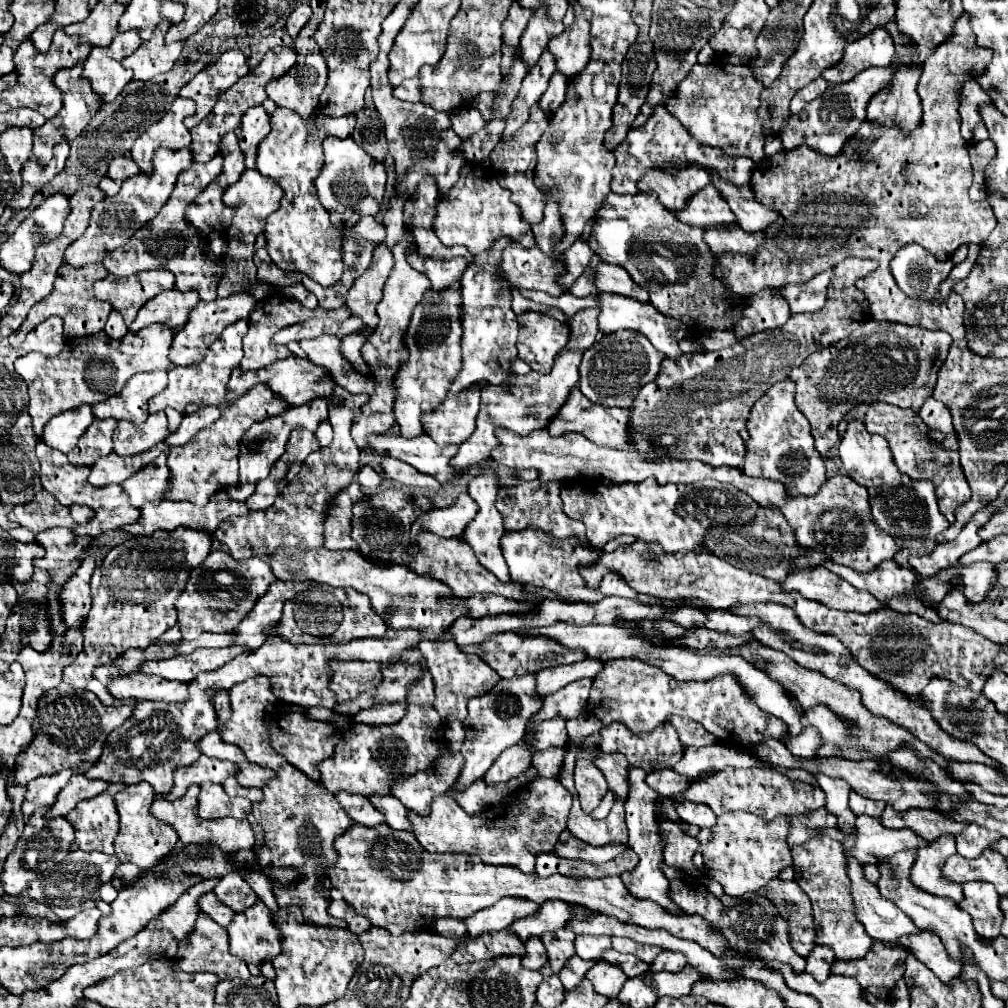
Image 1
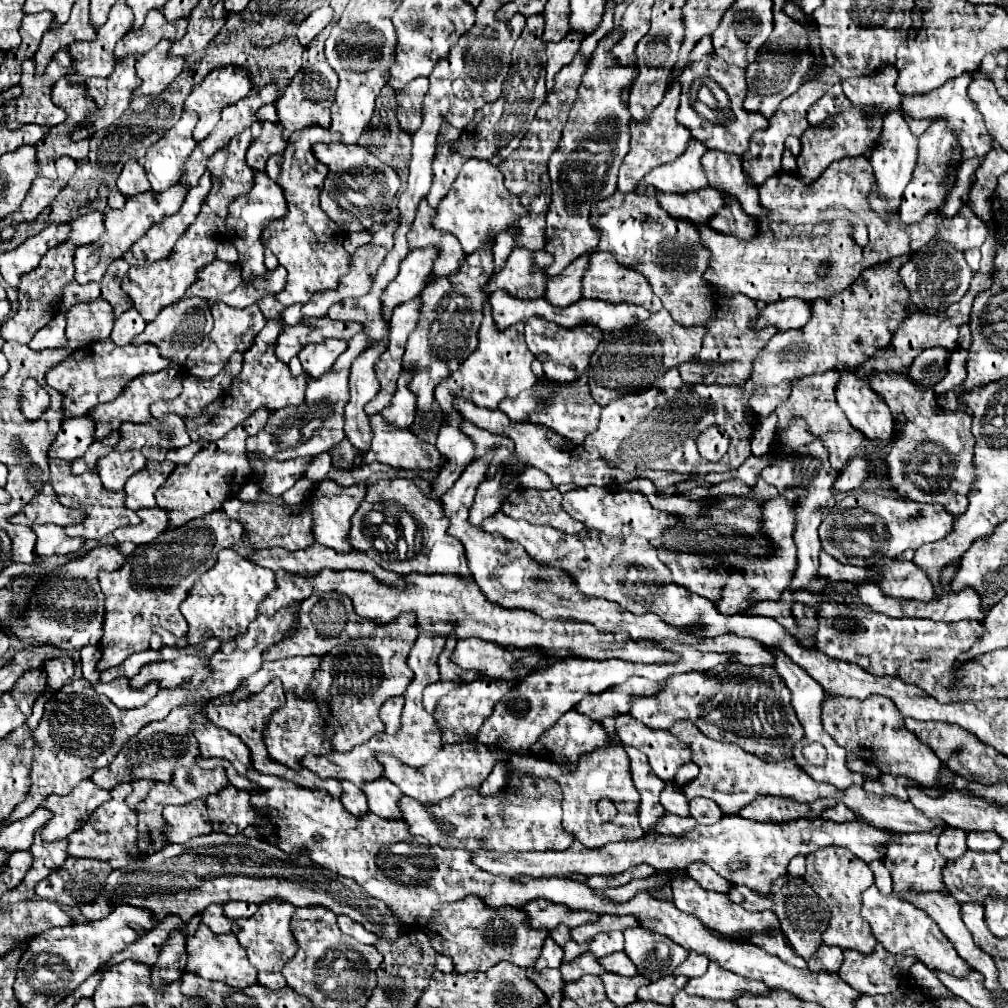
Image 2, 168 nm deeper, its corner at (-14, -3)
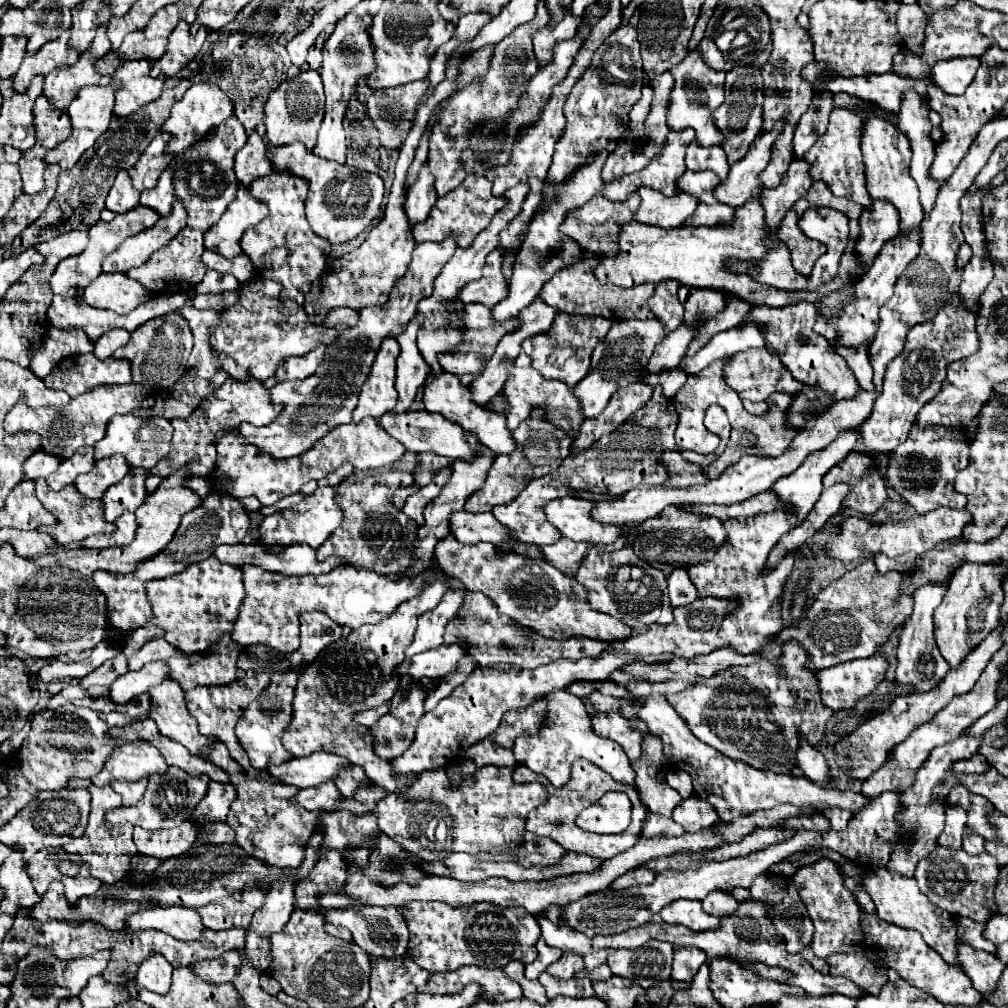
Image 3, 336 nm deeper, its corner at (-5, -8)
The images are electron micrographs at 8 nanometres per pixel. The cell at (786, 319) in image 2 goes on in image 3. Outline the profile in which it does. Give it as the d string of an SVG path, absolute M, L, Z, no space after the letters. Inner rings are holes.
M745 323L743 327L737 325L733 329L721 331L713 335L713 339L697 351L697 355L683 359L681 367L687 373L703 371L709 363L723 359L723 355L735 355L747 349L763 349L765 347L765 333L757 323Z

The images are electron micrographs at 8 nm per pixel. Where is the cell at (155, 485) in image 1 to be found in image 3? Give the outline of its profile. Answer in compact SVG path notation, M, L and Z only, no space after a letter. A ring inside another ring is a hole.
M127 475L121 483L109 487L105 491L103 501L105 501L105 519L115 521L121 517L125 511L137 511L141 503L145 501L147 489L145 489L145 475Z

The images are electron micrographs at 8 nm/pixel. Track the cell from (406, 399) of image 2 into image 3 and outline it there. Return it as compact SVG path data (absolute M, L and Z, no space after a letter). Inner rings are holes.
M415 315L407 323L405 331L397 337L401 345L401 355L397 357L397 379L395 379L395 389L399 397L397 397L397 407L389 411L391 415L405 413L409 409L409 405L415 401L417 387L421 387L425 383L425 377L429 375L429 365L421 357L415 343L419 327L421 327L421 315Z

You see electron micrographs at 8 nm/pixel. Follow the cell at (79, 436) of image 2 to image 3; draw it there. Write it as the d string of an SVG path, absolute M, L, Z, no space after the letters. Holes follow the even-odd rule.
M37 451L37 453L33 453L27 461L25 461L25 479L31 479L31 481L35 481L35 479L45 479L45 477L49 477L51 473L55 473L57 469L59 469L59 465L61 465L61 457L57 457L57 455L51 455L51 453L47 453L47 451Z

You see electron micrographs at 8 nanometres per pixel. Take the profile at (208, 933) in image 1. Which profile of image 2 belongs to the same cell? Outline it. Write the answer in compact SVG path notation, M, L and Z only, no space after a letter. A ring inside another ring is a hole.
M200 924L196 934L186 940L186 952L188 952L186 968L206 980L218 980L234 988L246 988L246 986L256 984L256 968L248 962L244 946L238 944L238 938L234 938L232 932L220 936Z

